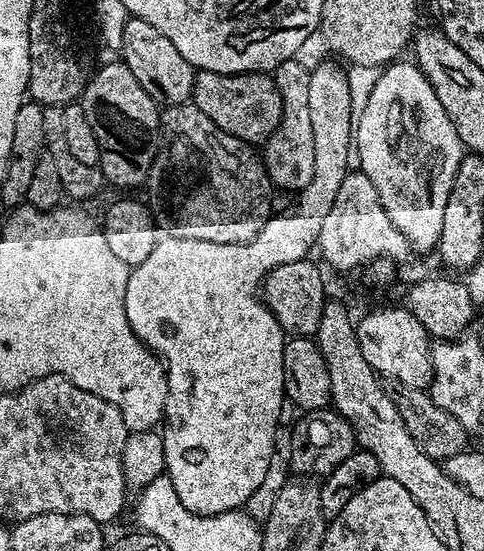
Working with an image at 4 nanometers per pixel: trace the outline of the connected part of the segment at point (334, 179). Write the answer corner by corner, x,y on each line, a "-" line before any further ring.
326,62
318,66
318,68
314,68
312,71
310,71
309,85
311,86
311,91
309,91
307,94
307,107
311,114
311,138
315,142
315,174
311,174
311,182
307,182
307,186
302,188
300,192
296,193
295,200
297,200
297,205
294,206
293,212
287,213
286,216
273,216
270,218
270,220
266,219
264,223
262,223
261,231
258,232
256,238
254,240
248,240
245,244
220,244
219,242
207,242
206,240
188,240
187,238
179,238
178,236
169,236
168,238
158,239
155,250
151,250
151,255
149,255
149,257
147,257
143,263
136,265
136,267
134,267
129,274
129,281
127,282
127,294
125,295
125,313
127,314
127,322
131,326
131,330
134,332
134,334
136,334
139,339
141,339
141,343
144,344
150,352
159,354
160,359
165,365
166,382
169,383
167,386
163,427
160,429
160,434
163,438
163,454
165,455
164,475
168,476
171,480
171,485
175,488
175,493
178,495
182,506
199,516
213,516
219,515
220,512
238,511
244,509
248,500
251,498
251,494
255,493
255,490
258,489
260,482
263,481
264,477
266,477
267,466
270,465
271,454
275,449
275,445
278,443
278,441
276,441
277,419
279,419
281,416
281,404
284,405
286,403
285,387
283,386
283,350
285,349
287,333
281,329
276,318
273,316
273,312
270,311
269,308
265,307
265,301
259,295
259,289
262,287
265,275
267,275
271,270
275,270
275,266
283,266
287,262
303,260
310,255
309,247
311,249
314,247
317,236
321,232
321,220
327,214
327,210
331,206
331,202
335,198
335,194
338,193
339,186
343,184
343,178
345,177
346,172
350,171
351,168
351,145
355,140
355,113
353,111
353,99
351,98
351,92
349,90
349,77
346,74
346,71
343,68
341,70
337,65
332,64
332,62

